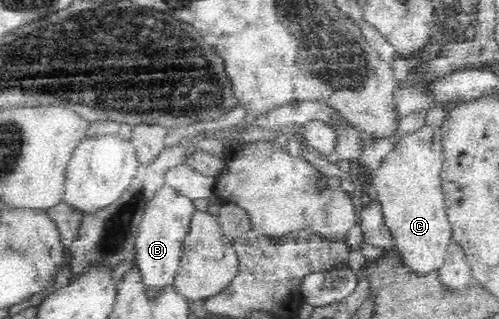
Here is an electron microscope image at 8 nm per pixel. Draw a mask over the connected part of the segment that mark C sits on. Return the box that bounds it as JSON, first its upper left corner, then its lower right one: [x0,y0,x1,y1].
[373,120,451,273]

